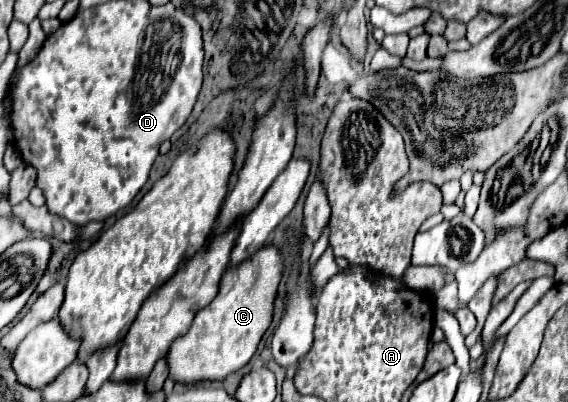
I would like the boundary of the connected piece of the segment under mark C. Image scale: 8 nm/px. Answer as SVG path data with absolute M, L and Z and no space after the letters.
M273 244L259 248L245 264L227 268L217 298L199 310L191 328L171 344L167 352L169 374L177 382L189 384L199 380L223 380L227 374L243 368L273 320L273 302L283 270L283 256Z

